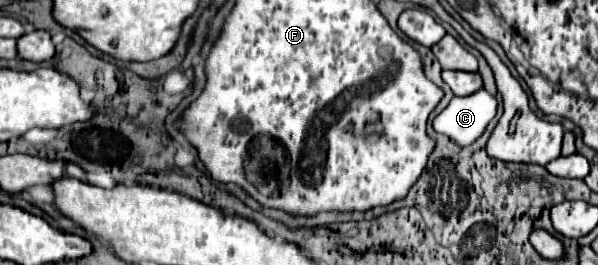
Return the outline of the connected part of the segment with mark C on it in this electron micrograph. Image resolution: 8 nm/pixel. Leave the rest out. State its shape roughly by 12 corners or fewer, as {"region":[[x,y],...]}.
{"region":[[485,89],[453,97],[435,117],[437,133],[473,145],[497,115]]}

